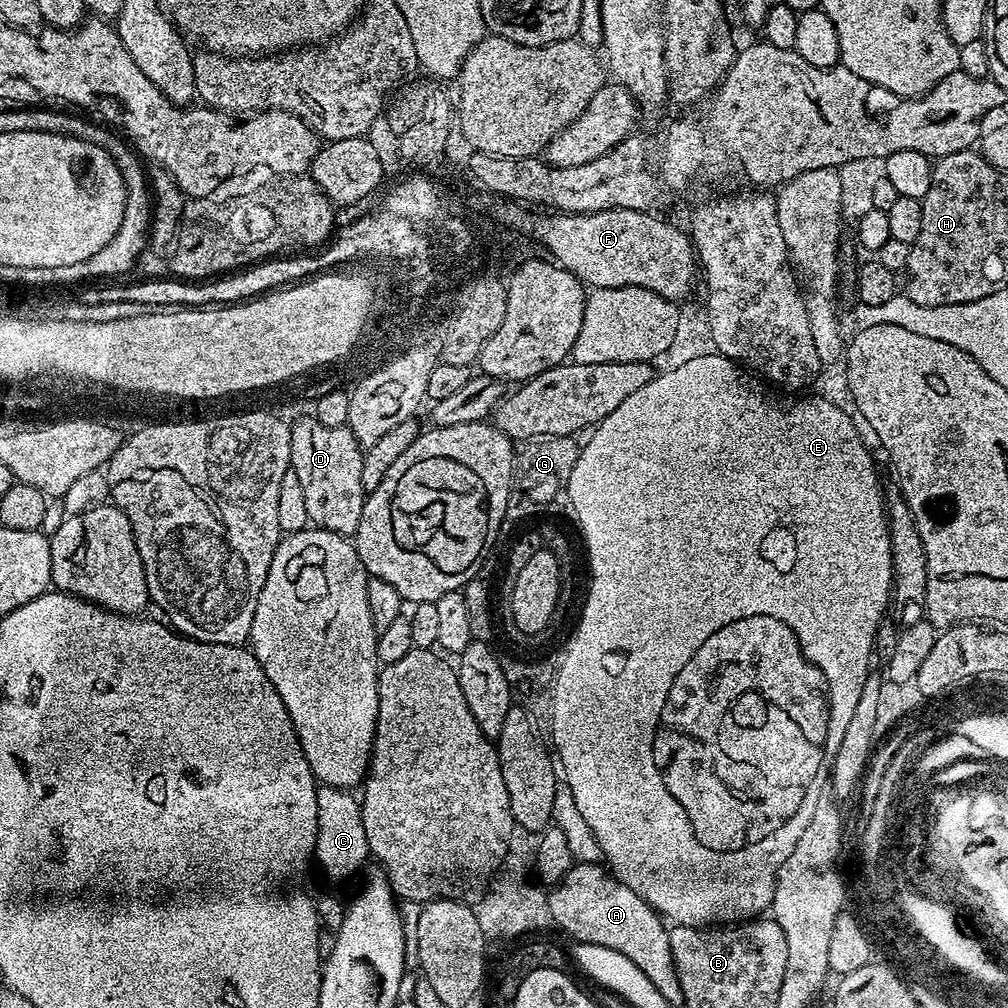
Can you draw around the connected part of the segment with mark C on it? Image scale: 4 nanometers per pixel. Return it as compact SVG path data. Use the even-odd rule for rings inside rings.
M329 784L317 787L318 834L316 835L315 863L325 872L327 879L348 880L367 860L370 860L366 842L366 826L362 826L360 801L347 788L335 788Z

